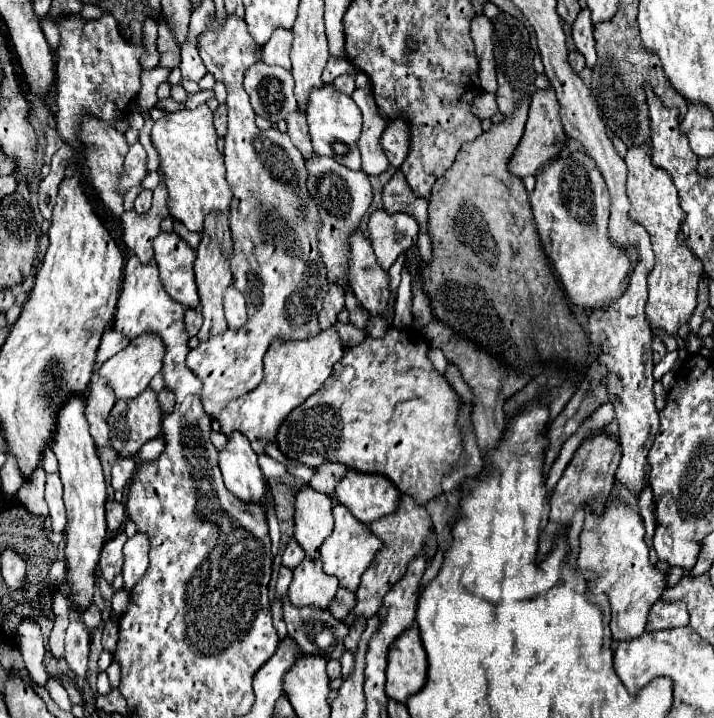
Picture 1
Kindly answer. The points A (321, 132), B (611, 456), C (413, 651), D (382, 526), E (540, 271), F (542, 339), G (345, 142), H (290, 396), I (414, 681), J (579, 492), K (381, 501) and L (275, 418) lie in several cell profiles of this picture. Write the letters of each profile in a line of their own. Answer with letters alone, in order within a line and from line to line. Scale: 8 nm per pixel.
A G
B J
C I
D
E F
H L
K

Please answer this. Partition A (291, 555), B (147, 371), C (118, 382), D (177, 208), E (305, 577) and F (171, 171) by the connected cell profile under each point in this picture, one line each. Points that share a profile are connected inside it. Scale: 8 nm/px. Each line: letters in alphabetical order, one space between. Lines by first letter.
A
B C
D F
E

